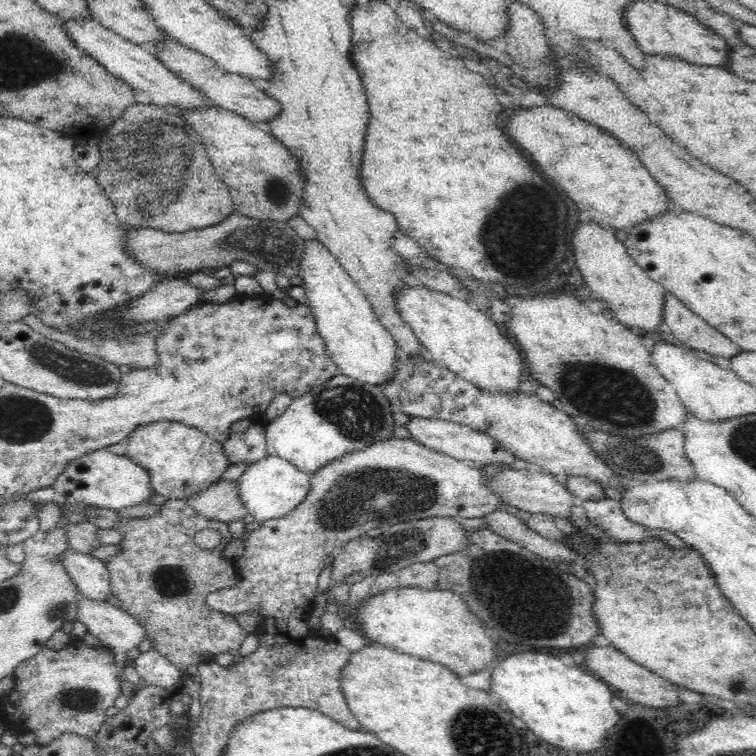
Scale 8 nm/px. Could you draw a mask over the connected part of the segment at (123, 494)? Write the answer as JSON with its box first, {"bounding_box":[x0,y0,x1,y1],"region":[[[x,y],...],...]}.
{"bounding_box":[22,448,155,510],"region":[[[104,448],[71,460],[57,476],[54,484],[28,495],[23,494],[22,497],[36,503],[55,502],[62,506],[81,502],[89,506],[120,510],[145,503],[145,500],[155,494],[149,482],[149,474],[144,468],[128,457],[110,453]]]}

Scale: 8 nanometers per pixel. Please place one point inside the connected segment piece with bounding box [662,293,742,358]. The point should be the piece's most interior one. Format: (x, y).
(698, 335)

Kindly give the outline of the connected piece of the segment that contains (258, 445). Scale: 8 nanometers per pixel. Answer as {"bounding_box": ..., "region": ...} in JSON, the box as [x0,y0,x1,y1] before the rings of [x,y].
{"bounding_box":[221,422,267,465],"region":[[[252,422],[244,433],[232,433],[221,442],[223,453],[231,465],[240,462],[255,463],[267,455],[263,427],[262,424]]]}

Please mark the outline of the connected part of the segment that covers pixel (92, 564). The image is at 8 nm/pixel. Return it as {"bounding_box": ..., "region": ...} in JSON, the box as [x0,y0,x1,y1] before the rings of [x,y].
{"bounding_box":[61,549,112,602],"region":[[[68,549],[61,554],[61,563],[83,597],[106,602],[112,595],[112,581],[105,560]]]}

